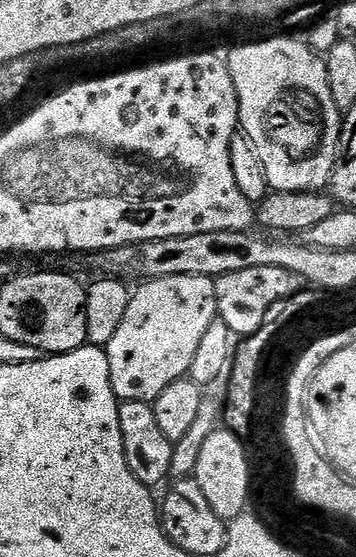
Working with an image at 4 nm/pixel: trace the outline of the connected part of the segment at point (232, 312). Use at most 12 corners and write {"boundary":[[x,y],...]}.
{"boundary":[[282,267],[215,282],[216,311],[240,339],[302,285]]}

